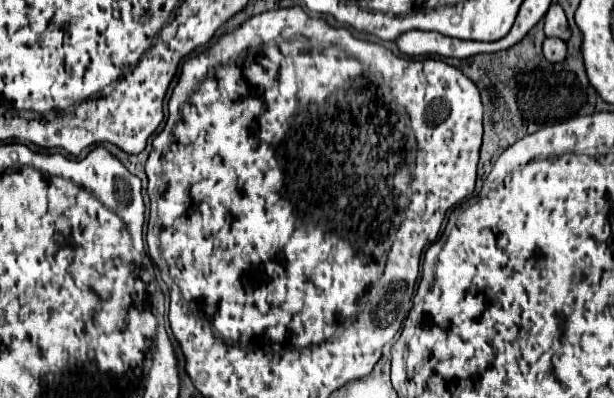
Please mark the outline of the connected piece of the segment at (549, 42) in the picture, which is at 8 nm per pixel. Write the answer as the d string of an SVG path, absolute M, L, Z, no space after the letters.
M550 37L544 41L544 57L552 63L558 63L566 57L566 43L558 37Z

